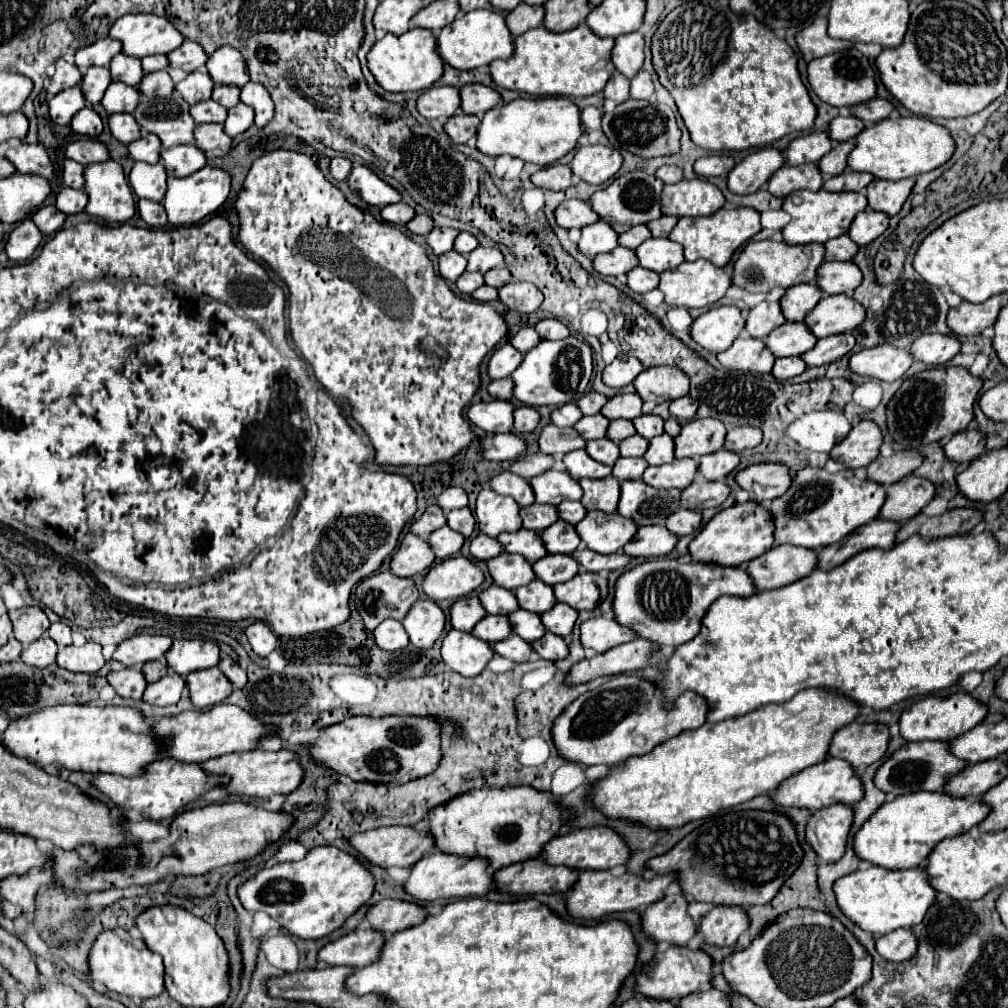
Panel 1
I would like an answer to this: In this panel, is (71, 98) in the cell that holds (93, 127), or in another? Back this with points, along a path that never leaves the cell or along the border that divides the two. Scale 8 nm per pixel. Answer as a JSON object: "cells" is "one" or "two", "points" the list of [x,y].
{"cells":"two","points":[[70,124],[71,120],[73,119],[73,116],[75,116],[75,114],[77,114],[79,110],[86,108],[86,106]]}

